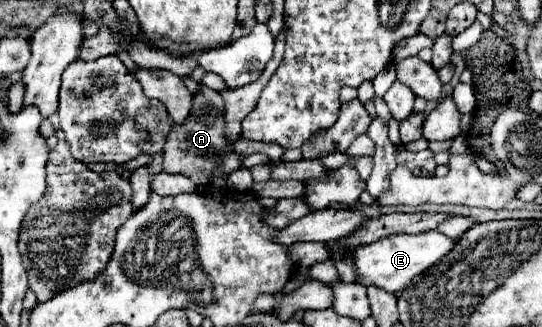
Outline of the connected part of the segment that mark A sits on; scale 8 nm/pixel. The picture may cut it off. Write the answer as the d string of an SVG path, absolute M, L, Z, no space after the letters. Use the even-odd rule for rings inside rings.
M200 87L200 93L194 95L192 115L182 125L174 125L164 147L164 171L170 175L186 175L200 185L208 185L214 177L230 175L240 167L242 157L236 155L230 147L230 141L224 137L224 103L218 91Z

